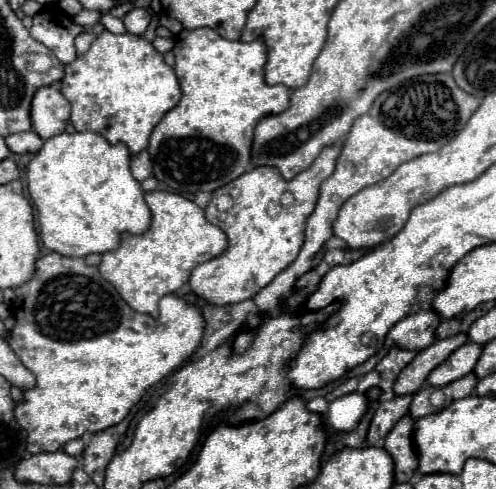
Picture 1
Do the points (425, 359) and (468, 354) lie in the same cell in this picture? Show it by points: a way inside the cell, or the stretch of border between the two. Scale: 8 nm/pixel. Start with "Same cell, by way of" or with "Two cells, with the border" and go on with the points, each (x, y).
Two cells, with the border (426, 384), (432, 370), (435, 370), (436, 366), (444, 362), (454, 350), (457, 350), (468, 341)

